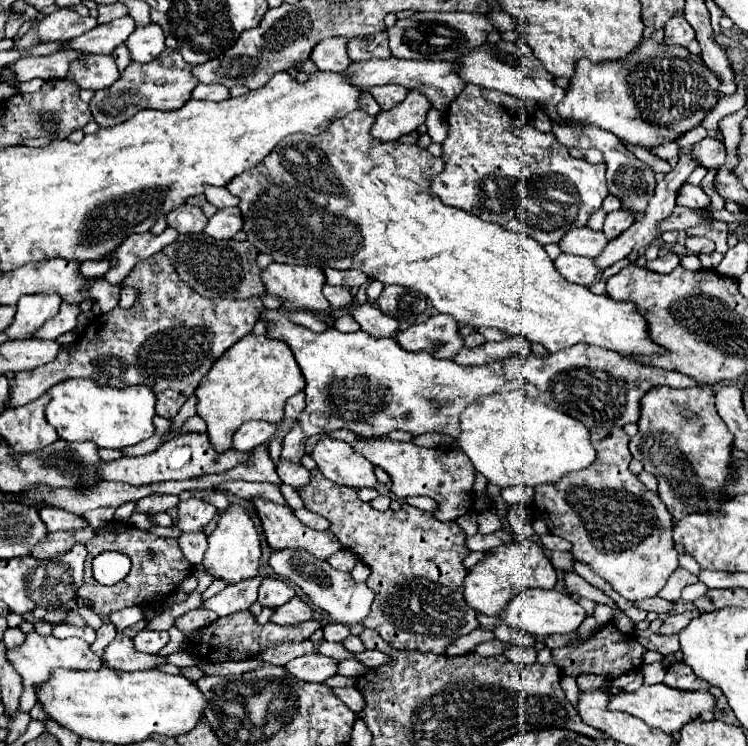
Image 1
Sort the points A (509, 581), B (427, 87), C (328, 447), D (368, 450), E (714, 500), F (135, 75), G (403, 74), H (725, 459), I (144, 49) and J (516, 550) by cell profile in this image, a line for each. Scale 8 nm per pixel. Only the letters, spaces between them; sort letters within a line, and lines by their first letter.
A J
B G
C
D
E H
F
I

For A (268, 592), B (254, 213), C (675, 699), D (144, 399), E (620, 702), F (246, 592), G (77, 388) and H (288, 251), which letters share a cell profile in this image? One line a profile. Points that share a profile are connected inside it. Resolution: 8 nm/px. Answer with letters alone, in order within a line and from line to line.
A
B H
C E
D G
F

